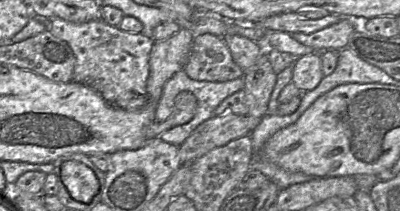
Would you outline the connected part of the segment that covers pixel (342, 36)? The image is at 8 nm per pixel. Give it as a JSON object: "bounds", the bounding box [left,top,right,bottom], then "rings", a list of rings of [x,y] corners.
{"bounds":[293,18,358,52],"rings":[[[343,18],[339,22],[313,33],[293,33],[295,40],[311,47],[315,52],[326,50],[342,50],[347,47],[351,34],[356,30],[358,23],[350,18]]]}

